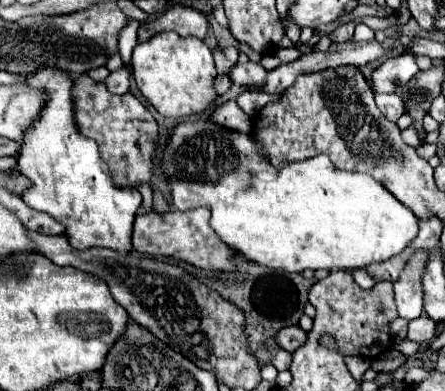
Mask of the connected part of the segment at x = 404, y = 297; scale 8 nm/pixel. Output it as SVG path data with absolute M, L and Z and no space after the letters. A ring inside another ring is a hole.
M413 255L407 271L403 271L403 279L395 283L395 303L399 317L411 321L423 313L423 291L419 287L419 275L423 271L423 263L427 255Z

